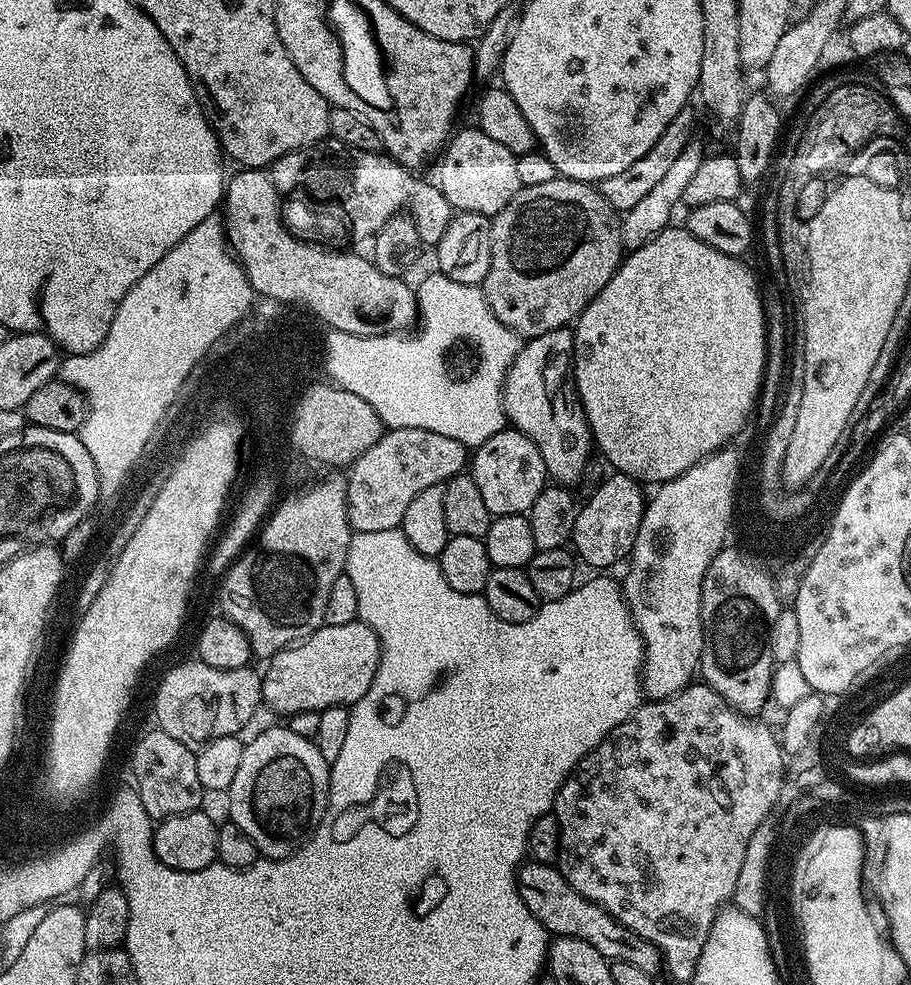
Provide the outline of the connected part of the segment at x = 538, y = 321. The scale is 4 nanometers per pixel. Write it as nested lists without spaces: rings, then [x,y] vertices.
[[[558,178],[554,182],[546,182],[543,186],[521,188],[520,191],[514,194],[514,198],[510,198],[510,202],[506,202],[506,206],[502,206],[502,210],[497,216],[491,217],[491,221],[490,270],[484,279],[482,291],[490,310],[498,318],[498,322],[502,322],[511,332],[516,333],[521,338],[541,336],[550,330],[558,330],[571,325],[576,317],[583,312],[584,307],[600,293],[602,286],[606,286],[606,282],[610,282],[610,278],[620,267],[620,261],[626,252],[622,230],[620,229],[622,223],[621,213],[616,212],[614,206],[610,206],[610,202],[606,202],[606,198],[602,198],[599,187],[584,184],[580,180]]]

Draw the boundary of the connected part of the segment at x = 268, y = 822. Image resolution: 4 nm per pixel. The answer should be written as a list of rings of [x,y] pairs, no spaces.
[[[286,726],[268,728],[260,732],[252,741],[244,744],[242,760],[235,773],[234,782],[230,782],[226,799],[231,823],[239,826],[254,842],[261,857],[269,860],[282,860],[292,855],[320,825],[324,811],[328,809],[328,773],[330,762],[322,758],[315,739],[294,734]]]

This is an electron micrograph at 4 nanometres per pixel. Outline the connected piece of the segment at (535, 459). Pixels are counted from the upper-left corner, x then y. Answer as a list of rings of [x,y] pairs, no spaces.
[[[505,426],[498,434],[486,438],[486,442],[471,453],[470,474],[474,482],[478,482],[478,491],[493,518],[525,515],[532,509],[534,498],[538,498],[549,479],[548,467],[546,462],[542,462],[538,446],[534,446],[526,434],[511,426]]]

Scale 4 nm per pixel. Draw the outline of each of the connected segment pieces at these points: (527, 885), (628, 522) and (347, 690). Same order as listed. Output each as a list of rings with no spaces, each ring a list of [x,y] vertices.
[[[525,862],[520,865],[516,874],[516,892],[526,902],[526,910],[542,922],[542,926],[553,937],[569,936],[582,938],[582,942],[590,942],[594,950],[598,950],[610,962],[620,960],[622,954],[622,925],[602,906],[582,898],[578,890],[574,890],[560,873],[559,867],[551,864]]]
[[[613,471],[611,475],[593,490],[592,497],[585,504],[583,501],[579,505],[570,541],[579,563],[596,568],[592,570],[612,570],[608,568],[631,557],[638,526],[644,517],[645,489],[626,474]]]
[[[359,618],[354,622],[346,622],[346,626],[330,626],[329,624],[325,624],[323,628],[318,629],[314,634],[310,634],[305,640],[301,640],[300,643],[294,644],[290,648],[283,648],[280,652],[277,652],[275,656],[267,661],[267,664],[268,669],[263,669],[262,683],[260,686],[260,695],[265,705],[269,704],[274,711],[281,712],[284,718],[289,718],[298,715],[300,712],[306,711],[315,711],[319,713],[330,706],[338,706],[339,704],[351,706],[356,704],[358,698],[362,698],[362,694],[366,694],[366,690],[370,690],[370,686],[374,682],[374,674],[380,665],[380,640],[376,637],[375,630],[370,626],[366,626],[363,620]]]

